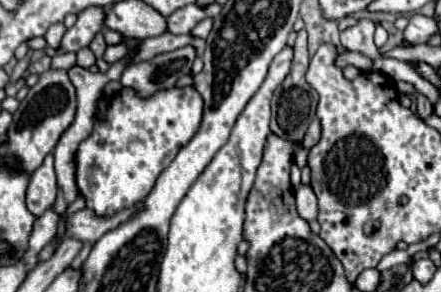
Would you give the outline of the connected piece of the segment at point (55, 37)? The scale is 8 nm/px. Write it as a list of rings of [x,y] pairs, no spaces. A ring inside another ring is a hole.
[[[62,22],[52,24],[52,26],[46,30],[46,34],[44,34],[46,44],[48,44],[50,48],[58,50],[58,48],[60,48],[60,42],[62,42],[62,34],[64,34],[64,32],[66,32],[66,26],[64,26]]]

